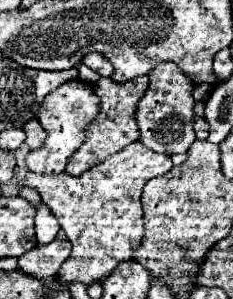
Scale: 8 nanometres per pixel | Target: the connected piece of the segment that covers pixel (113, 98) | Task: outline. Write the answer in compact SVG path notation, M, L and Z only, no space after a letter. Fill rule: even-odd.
M139 76L139 78L129 80L125 84L115 84L111 78L99 78L99 82L93 86L95 94L101 100L99 116L93 120L93 124L87 126L85 140L79 146L79 150L71 156L65 172L69 172L71 176L81 176L83 172L87 172L89 168L97 166L107 156L111 156L111 154L127 148L131 142L139 140L139 128L137 128L135 112L137 112L137 104L139 104L141 96L145 94L147 86L149 86L149 78L147 76Z

